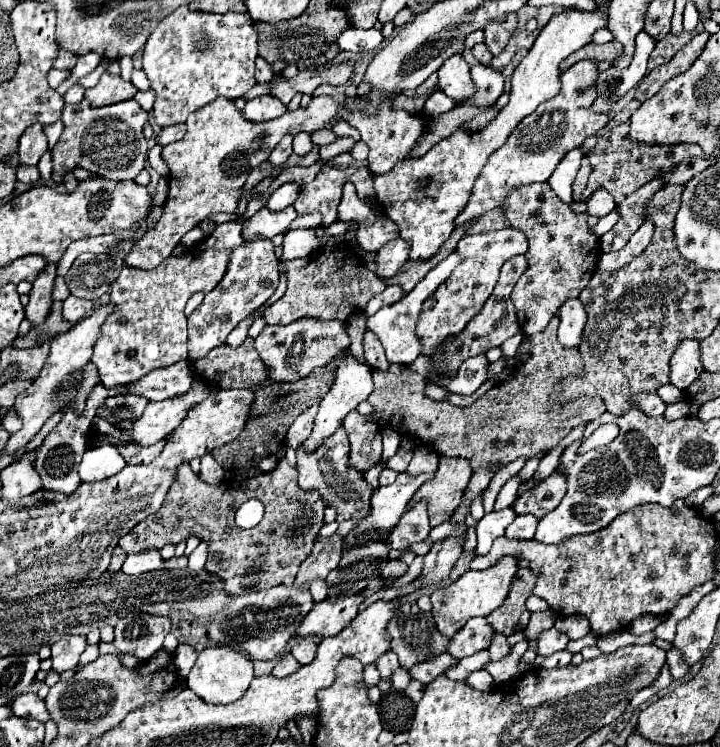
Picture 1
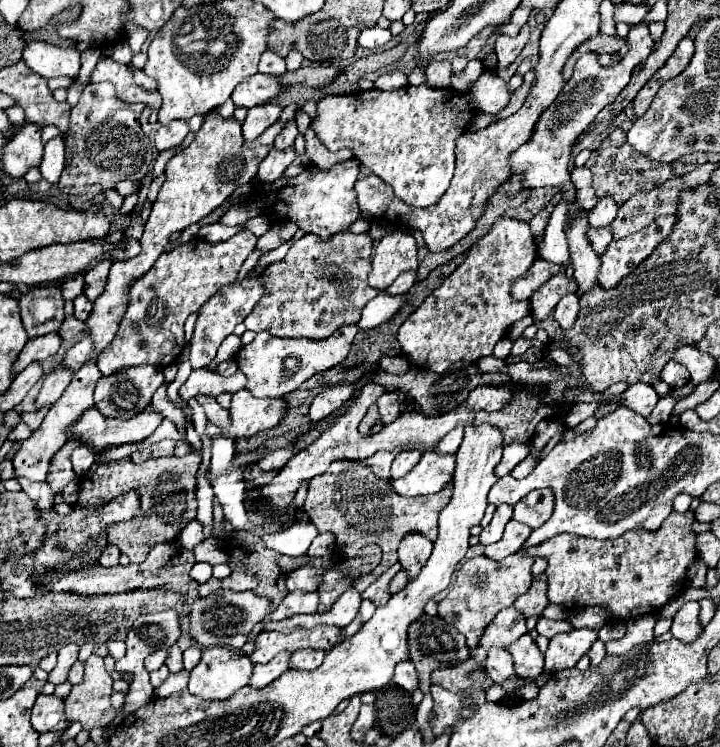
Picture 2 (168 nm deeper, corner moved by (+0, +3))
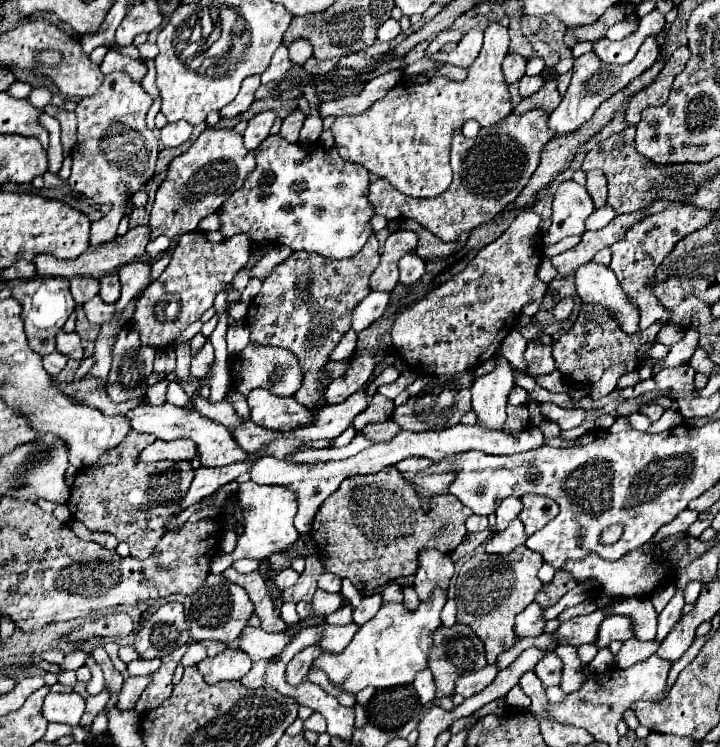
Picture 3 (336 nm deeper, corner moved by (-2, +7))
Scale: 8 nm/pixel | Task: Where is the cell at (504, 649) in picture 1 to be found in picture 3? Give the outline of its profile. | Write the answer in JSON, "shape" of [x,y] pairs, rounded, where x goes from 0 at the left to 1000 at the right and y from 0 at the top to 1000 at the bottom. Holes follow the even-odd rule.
{"shape":[[[771,873],[757,876],[754,884],[743,892],[743,900],[746,900],[746,905],[749,905],[749,910],[754,913],[757,921],[779,916],[779,897],[782,897],[779,881]]]}

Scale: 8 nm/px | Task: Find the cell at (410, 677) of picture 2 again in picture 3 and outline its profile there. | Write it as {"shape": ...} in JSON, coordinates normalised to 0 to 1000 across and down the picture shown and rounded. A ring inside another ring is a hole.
{"shape":[[[588,897],[576,913],[574,913],[574,921],[579,924],[582,934],[585,934],[585,942],[593,942],[604,934],[604,913],[601,913],[601,902],[599,897]]]}

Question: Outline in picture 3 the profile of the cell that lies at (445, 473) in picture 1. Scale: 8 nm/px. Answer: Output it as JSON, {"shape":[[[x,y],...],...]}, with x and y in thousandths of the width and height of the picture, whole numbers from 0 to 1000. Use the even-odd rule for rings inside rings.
{"shape":[[[535,627],[515,637],[493,637],[474,645],[468,659],[438,688],[432,720],[454,766],[485,774],[499,793],[526,793],[549,774],[576,768],[588,734],[626,742],[646,720],[646,696],[654,688],[654,680],[629,661],[604,667],[604,677],[588,685],[576,656],[560,645],[554,629]]]}

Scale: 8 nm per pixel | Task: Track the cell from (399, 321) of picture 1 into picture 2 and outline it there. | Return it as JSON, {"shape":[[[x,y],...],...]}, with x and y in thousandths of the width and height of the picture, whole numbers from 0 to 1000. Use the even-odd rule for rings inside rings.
{"shape":[[[526,391],[515,404],[510,404],[510,410],[504,412],[504,423],[499,428],[499,439],[501,442],[513,442],[521,439],[532,431],[540,431],[557,412],[563,396],[551,394],[551,396],[540,396],[535,391]]]}

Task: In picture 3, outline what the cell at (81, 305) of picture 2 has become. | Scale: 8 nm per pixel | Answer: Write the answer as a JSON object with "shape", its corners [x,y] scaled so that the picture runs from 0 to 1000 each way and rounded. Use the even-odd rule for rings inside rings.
{"shape":[[[138,396],[126,399],[126,404],[118,404],[115,407],[115,415],[121,420],[121,428],[126,434],[146,434],[157,426],[160,420],[160,410],[157,407],[146,407]]]}

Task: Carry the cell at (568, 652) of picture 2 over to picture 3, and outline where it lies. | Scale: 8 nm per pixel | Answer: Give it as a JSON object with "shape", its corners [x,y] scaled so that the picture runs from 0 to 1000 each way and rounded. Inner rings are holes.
{"shape":[[[846,825],[838,835],[835,835],[835,843],[832,843],[832,854],[829,854],[829,865],[832,867],[840,867],[846,865],[846,859],[851,857],[860,857],[860,859],[868,859],[874,854],[879,854],[882,846],[879,846],[879,830],[871,827],[871,825]]]}

